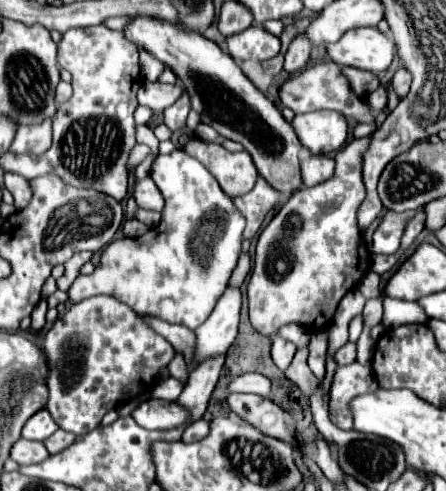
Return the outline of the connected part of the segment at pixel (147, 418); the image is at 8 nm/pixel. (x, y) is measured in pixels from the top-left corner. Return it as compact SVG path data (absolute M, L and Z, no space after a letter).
M142 401L134 411L132 419L144 429L170 429L186 419L186 411L174 401Z

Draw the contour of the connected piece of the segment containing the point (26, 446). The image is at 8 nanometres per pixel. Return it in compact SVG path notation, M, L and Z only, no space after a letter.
M18 439L12 449L10 449L10 459L14 459L18 465L30 465L30 463L40 463L48 457L50 453L46 451L42 441L28 441L28 439Z

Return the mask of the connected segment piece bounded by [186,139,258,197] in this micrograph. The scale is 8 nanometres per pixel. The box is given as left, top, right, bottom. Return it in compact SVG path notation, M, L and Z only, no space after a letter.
M192 139L186 145L186 151L188 155L196 157L206 169L210 169L210 173L218 179L222 191L230 197L248 193L256 183L258 171L248 151L230 153L220 145L200 139Z

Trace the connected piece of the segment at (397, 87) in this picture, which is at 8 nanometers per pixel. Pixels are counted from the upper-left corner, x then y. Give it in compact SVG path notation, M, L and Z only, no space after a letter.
M400 67L394 77L392 77L392 87L394 87L394 93L398 95L398 99L404 99L408 95L408 89L410 89L410 73Z

